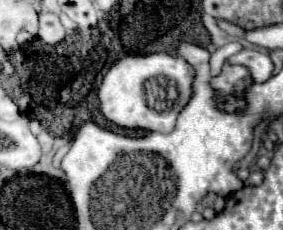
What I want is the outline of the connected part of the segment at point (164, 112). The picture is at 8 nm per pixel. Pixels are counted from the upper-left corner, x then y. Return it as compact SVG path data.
M127 54L109 68L97 90L97 98L103 116L121 128L171 132L177 114L191 96L191 82L193 68L177 54Z

